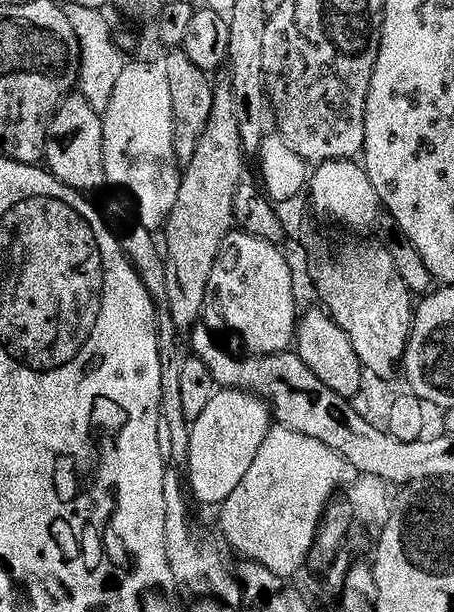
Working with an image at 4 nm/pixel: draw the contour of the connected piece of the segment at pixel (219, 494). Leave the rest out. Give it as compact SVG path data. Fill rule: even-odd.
M218 388L203 415L191 422L187 489L192 500L201 505L224 505L231 491L251 471L251 463L255 463L255 455L259 455L259 447L263 447L263 439L267 439L273 424L269 406L254 393Z

